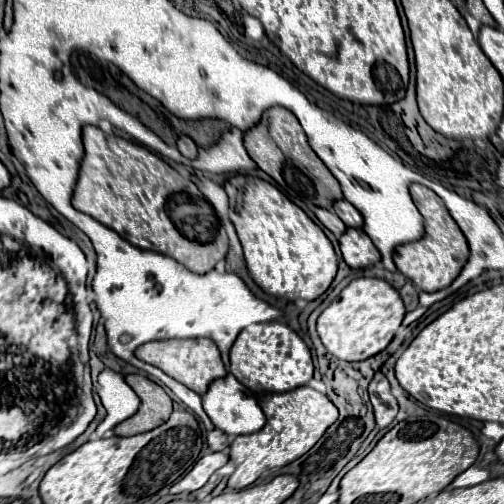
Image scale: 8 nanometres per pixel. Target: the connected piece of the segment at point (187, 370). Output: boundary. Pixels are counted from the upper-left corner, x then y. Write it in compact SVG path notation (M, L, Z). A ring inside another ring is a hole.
M209 338L155 340L155 342L147 342L147 344L139 346L135 350L135 356L139 360L143 360L143 362L149 362L149 364L161 368L165 374L169 374L171 378L175 378L177 382L185 384L187 388L191 388L197 394L205 394L213 380L227 376L227 370L225 370L225 364L221 362L219 350Z

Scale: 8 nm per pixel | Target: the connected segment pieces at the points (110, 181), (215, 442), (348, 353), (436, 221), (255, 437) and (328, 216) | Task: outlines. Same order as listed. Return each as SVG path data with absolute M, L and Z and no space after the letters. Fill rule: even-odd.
M97 126L83 128L83 144L85 144L85 156L81 160L79 180L73 194L73 206L77 210L93 216L107 228L115 230L121 238L125 238L133 246L171 256L187 270L197 274L213 270L215 264L225 258L229 246L225 228L217 218L213 206L203 198L201 190L191 180L183 178L175 168L171 168L167 162L163 162L157 154L153 154L145 146L123 140L119 136L107 136Z
M211 430L209 434L207 434L207 444L209 444L209 448L213 450L213 452L217 452L217 450L225 450L227 446L229 446L229 438L227 438L227 434L225 432L221 432L221 430Z
M355 278L339 294L339 300L331 302L317 318L317 332L323 346L339 360L365 360L387 348L393 340L405 306L399 292L385 280L379 278Z
M411 184L411 198L419 208L421 216L425 218L425 236L417 242L397 246L393 260L397 270L403 272L419 290L437 292L441 288L451 286L451 282L459 276L461 268L469 260L469 246L461 228L451 218L443 200L433 190L429 190L423 184Z
M311 386L295 388L283 394L263 394L259 398L259 406L267 416L267 424L255 434L237 436L229 446L229 460L235 464L235 472L227 482L231 490L247 488L265 470L285 466L303 456L339 416L333 402Z
M313 208L313 212L315 212L315 216L319 218L319 222L337 238L347 230L347 226L341 222L341 218L337 218L335 212L331 212L331 210L327 210L327 208Z

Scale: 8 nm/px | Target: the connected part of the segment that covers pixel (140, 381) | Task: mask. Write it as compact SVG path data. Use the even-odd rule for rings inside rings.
M129 374L125 376L125 380L135 390L135 394L141 398L141 406L131 418L127 418L125 422L113 428L115 434L133 436L139 432L153 430L155 426L161 426L163 422L167 422L171 414L171 398L167 396L167 392L159 384L151 382L149 378L141 374Z

